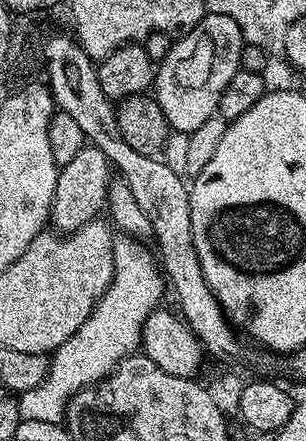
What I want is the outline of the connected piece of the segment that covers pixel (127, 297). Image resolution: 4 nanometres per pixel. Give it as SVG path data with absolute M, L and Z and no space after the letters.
M127 234L115 237L112 245L114 274L106 294L97 302L95 310L51 353L48 373L34 390L19 393L20 414L23 419L34 422L60 424L72 396L84 388L105 380L121 362L140 348L142 326L152 311L161 307L166 292L166 280L146 253L140 249L141 241Z

